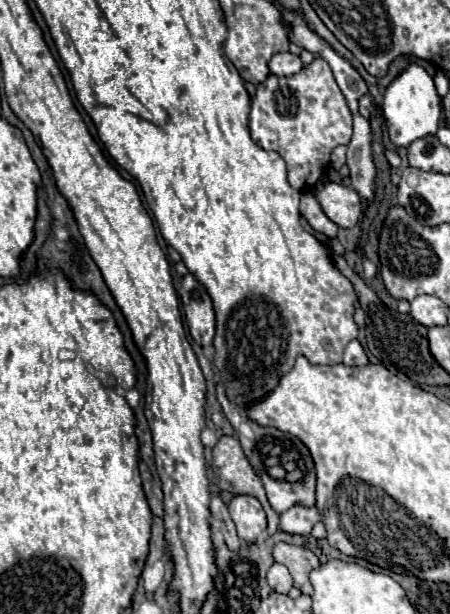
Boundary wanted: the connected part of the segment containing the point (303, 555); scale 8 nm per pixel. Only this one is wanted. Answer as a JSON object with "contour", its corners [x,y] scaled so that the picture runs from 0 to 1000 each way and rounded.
{"contour":[[[613,884],[604,904],[609,904],[609,914],[640,923],[644,936],[653,940],[653,956],[667,959],[676,969],[693,969],[684,933],[711,920],[707,907],[684,891],[658,891],[640,884]]]}

